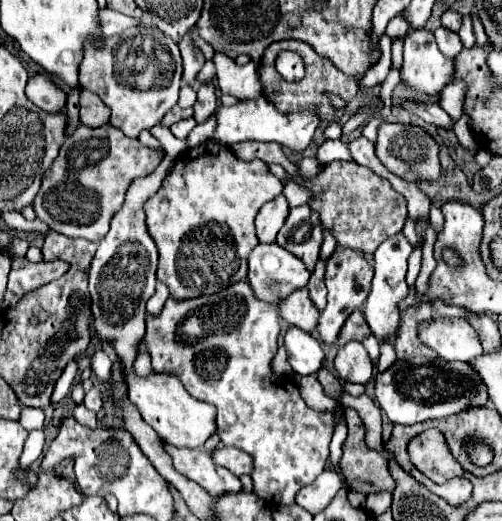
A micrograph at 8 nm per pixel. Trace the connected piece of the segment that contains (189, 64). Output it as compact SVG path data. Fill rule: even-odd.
M186 36L186 38L182 38L180 40L180 52L182 52L182 60L184 60L184 82L188 84L188 86L194 86L196 84L196 76L198 76L198 72L202 70L202 66L204 66L204 56L190 44L190 38Z

